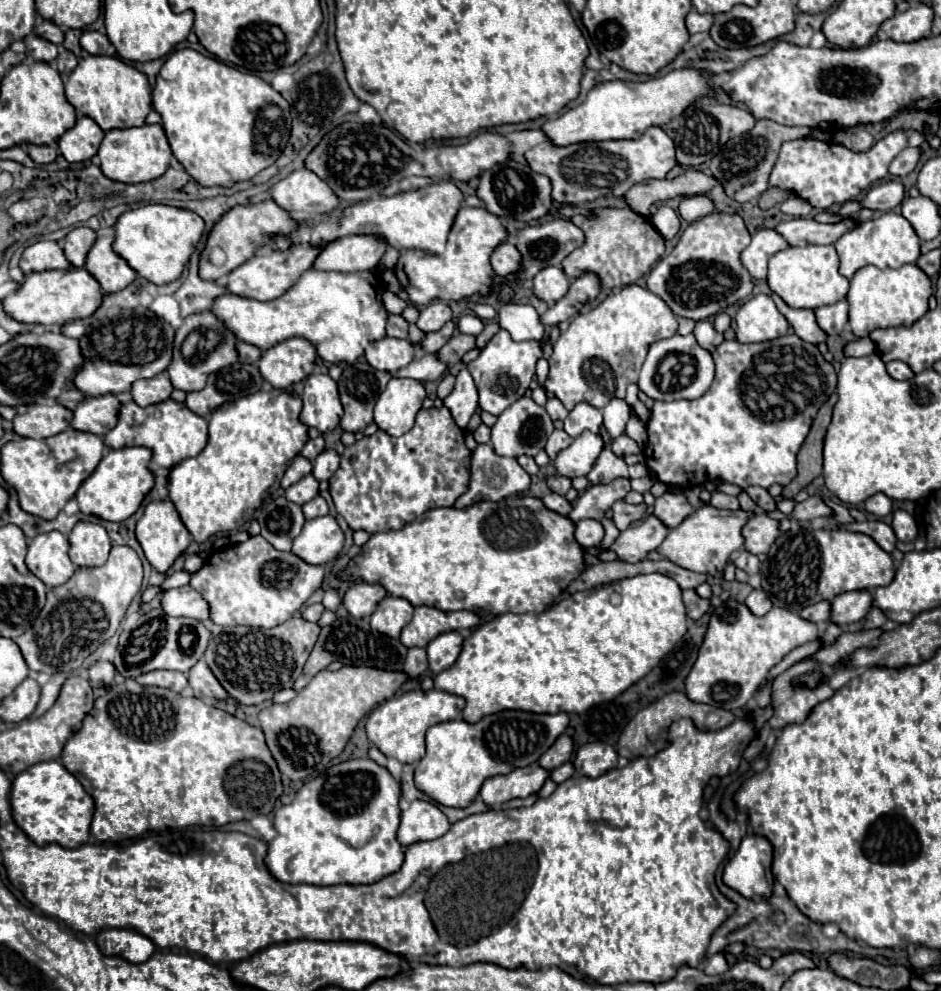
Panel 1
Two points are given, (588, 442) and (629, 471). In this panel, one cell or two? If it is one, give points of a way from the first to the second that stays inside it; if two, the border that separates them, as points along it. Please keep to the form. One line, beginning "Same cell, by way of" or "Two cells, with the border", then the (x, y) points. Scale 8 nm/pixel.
Two cells, with the border (586, 476), (591, 472), (593, 465), (595, 465), (596, 460), (599, 458), (599, 455), (601, 455), (603, 449), (607, 446), (607, 441), (599, 432)

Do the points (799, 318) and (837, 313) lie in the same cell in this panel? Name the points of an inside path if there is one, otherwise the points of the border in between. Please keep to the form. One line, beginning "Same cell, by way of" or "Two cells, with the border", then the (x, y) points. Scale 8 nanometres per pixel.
Two cells, with the border (815, 310), (816, 322), (819, 323), (819, 327), (821, 327), (821, 329), (823, 329), (823, 331), (825, 331), (825, 333), (827, 333), (828, 336)

